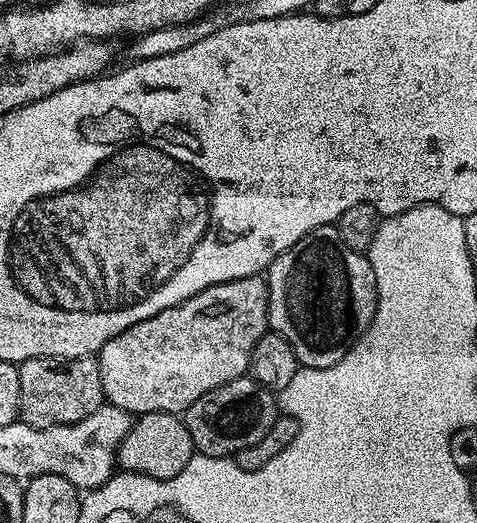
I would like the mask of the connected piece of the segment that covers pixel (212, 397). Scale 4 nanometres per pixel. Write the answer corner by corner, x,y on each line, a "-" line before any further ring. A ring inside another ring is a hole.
247,375
224,383
196,399
186,408
184,420
192,435
195,450
204,457
233,458
234,454
252,447
268,435
268,427
280,415
275,394
266,386

